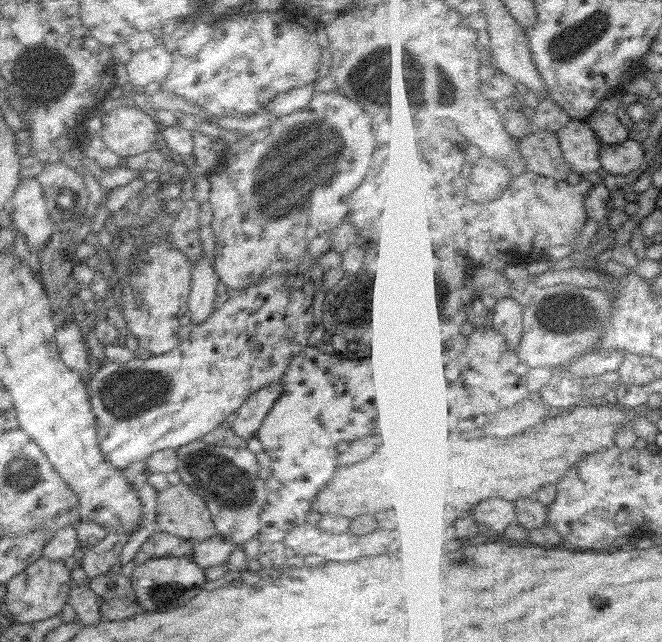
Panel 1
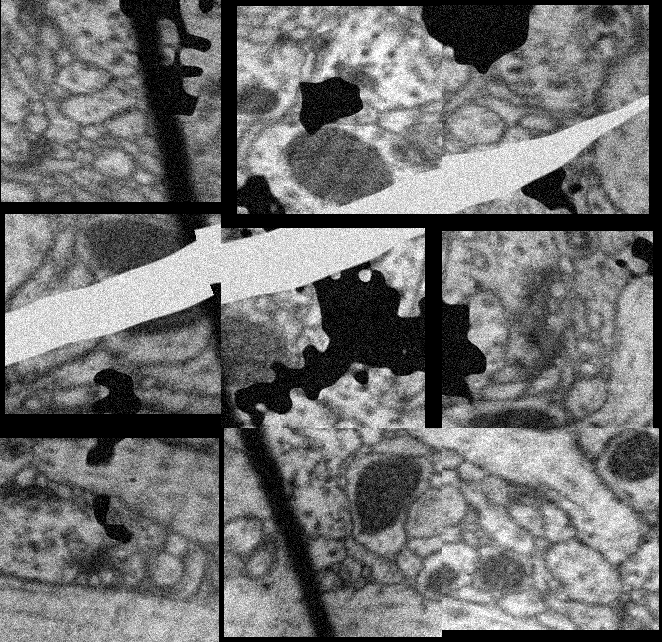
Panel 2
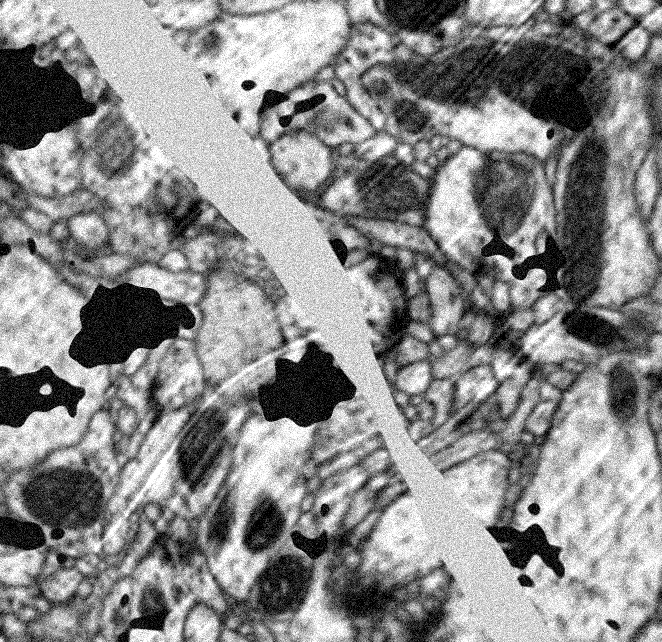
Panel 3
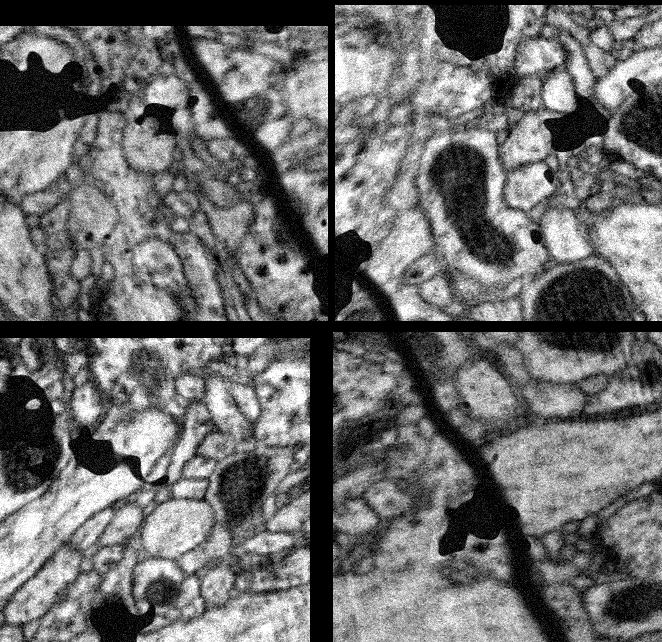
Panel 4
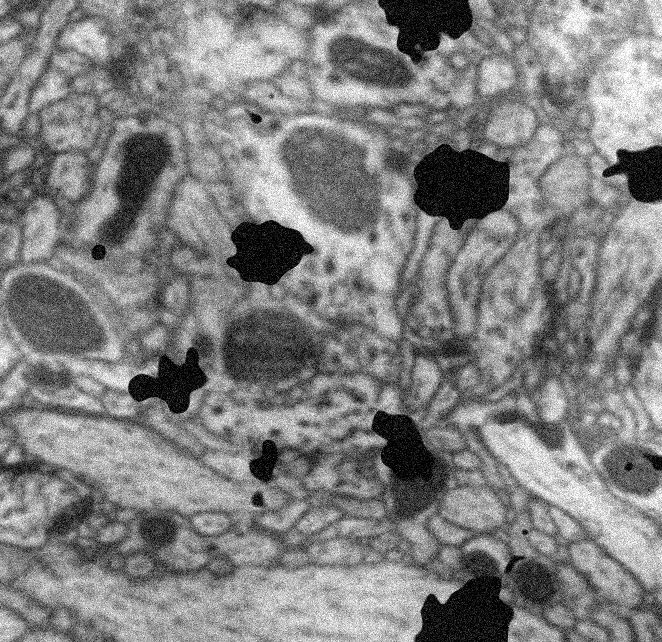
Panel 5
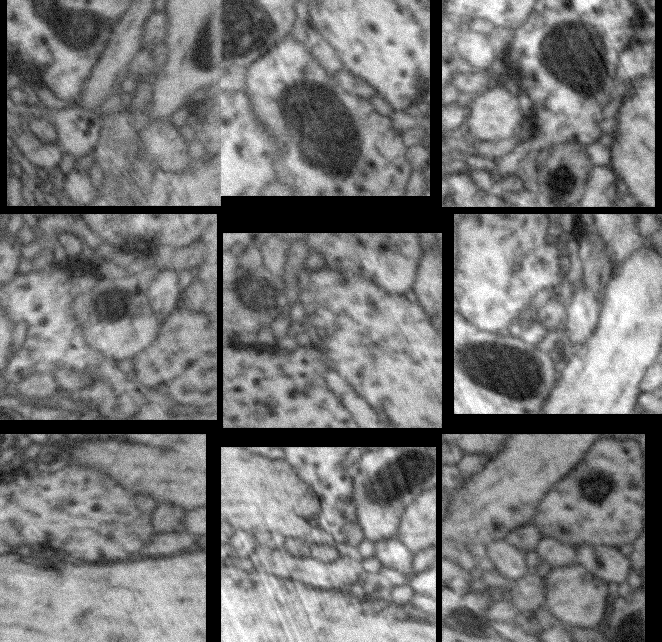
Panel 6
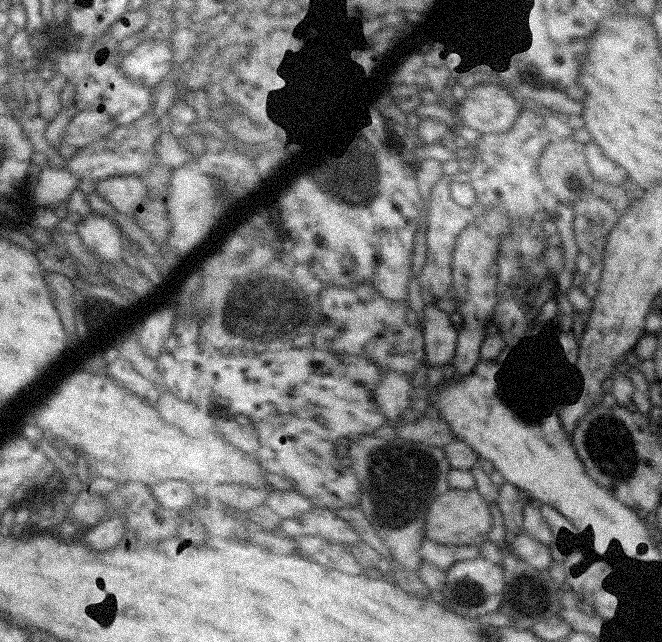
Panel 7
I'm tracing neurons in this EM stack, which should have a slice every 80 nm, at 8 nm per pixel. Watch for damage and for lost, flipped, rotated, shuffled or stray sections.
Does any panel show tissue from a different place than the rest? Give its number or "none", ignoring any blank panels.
3

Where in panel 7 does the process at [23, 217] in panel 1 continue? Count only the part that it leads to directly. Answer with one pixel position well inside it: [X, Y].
[609, 172]

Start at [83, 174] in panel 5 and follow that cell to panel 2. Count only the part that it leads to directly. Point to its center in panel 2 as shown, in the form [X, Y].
[127, 125]

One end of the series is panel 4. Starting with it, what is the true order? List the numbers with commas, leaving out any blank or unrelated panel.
4, 5, 7, 2, 1, 6

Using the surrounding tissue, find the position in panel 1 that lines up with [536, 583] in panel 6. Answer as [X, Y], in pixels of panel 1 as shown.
[73, 583]

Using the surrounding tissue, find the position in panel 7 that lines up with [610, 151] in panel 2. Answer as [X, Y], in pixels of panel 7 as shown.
[610, 117]

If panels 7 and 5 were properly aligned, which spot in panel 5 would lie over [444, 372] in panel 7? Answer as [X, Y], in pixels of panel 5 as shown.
[429, 392]

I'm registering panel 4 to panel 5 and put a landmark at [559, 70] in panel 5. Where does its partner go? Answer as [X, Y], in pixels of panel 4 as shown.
[105, 79]

